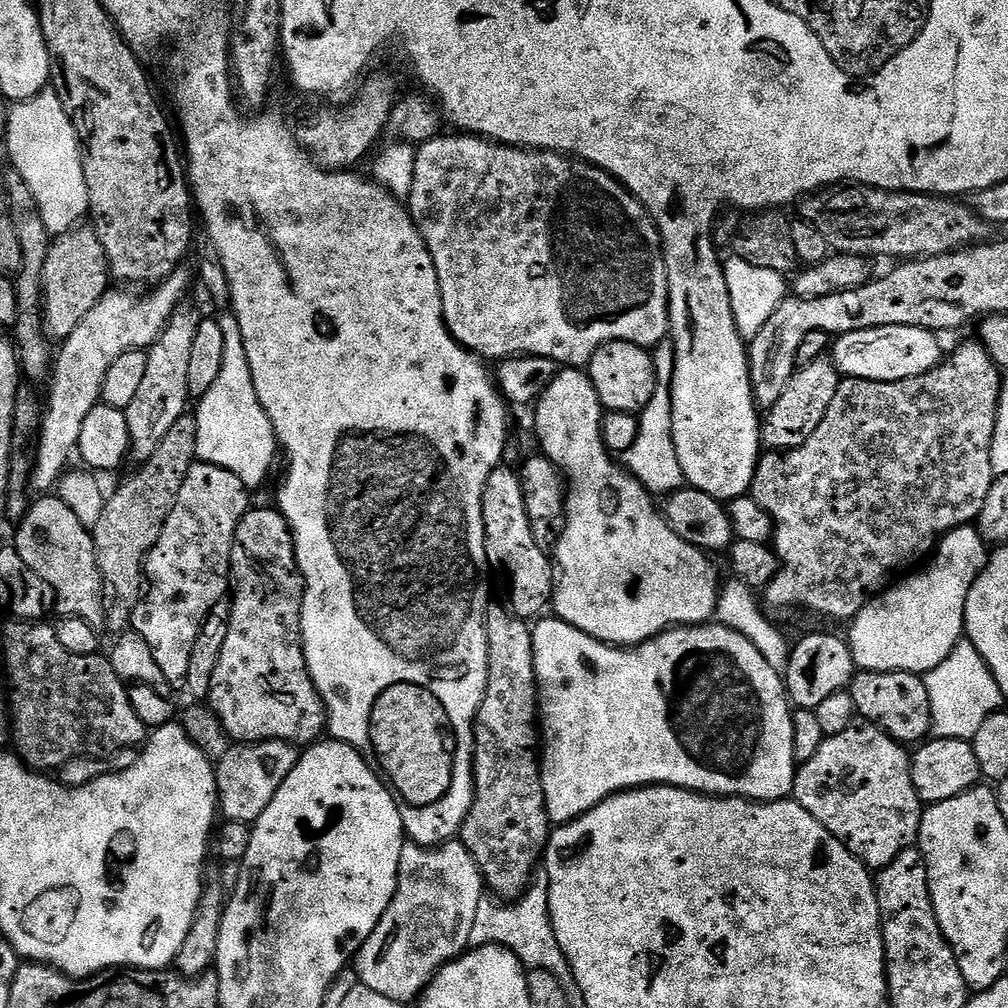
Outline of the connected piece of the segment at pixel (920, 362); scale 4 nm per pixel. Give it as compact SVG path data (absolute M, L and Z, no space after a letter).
M878 326L845 332L835 337L830 359L841 377L849 380L873 380L879 384L898 382L926 374L942 359L941 337L927 328L914 326Z

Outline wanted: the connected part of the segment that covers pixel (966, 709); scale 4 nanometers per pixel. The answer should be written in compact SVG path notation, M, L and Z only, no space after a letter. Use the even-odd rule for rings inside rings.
M967 638L961 639L954 650L950 650L946 662L938 662L938 666L930 669L923 681L926 694L930 694L931 735L937 740L971 740L986 718L999 711L1006 702L1006 697L1002 694L994 674L986 666L982 654L978 654L976 647Z

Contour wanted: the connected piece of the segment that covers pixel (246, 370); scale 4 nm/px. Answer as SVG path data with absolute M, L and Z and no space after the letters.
M224 315L219 317L222 338L226 338L222 370L214 386L199 397L197 404L200 405L194 408L198 426L196 454L205 464L230 470L230 474L242 478L245 488L255 490L263 486L276 456L278 460L278 441L262 402L258 402L258 390L254 390L254 378L250 374L250 362L246 358L246 346L242 342L238 322L235 315Z

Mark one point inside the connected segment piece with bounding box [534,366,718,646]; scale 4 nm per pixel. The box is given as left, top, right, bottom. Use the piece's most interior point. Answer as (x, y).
(621, 574)

